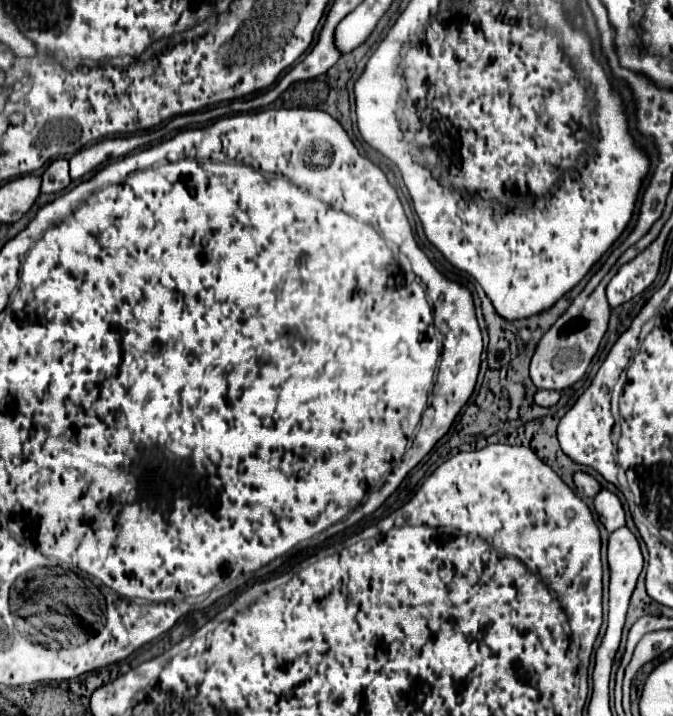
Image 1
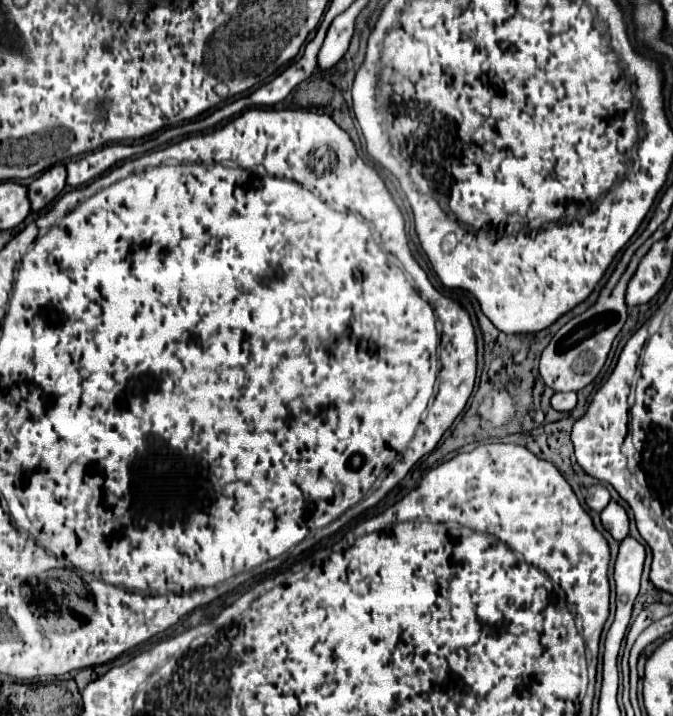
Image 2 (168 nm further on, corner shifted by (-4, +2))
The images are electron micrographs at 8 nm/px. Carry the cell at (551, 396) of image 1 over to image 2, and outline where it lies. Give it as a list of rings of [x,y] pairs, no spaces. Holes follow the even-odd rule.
[[[556,392],[552,396],[552,408],[558,410],[558,412],[570,412],[570,410],[574,410],[576,402],[578,402],[576,392]]]

